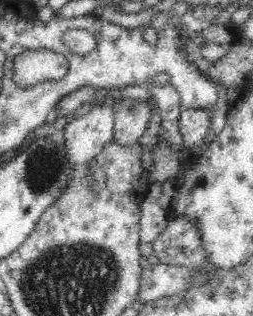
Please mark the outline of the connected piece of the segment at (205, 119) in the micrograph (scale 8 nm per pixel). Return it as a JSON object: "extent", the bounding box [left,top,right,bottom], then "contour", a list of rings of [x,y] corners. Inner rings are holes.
{"extent":[179,109,212,147],"contour":[[[185,109],[179,119],[179,130],[183,134],[184,147],[199,146],[207,137],[211,127],[212,109]]]}

